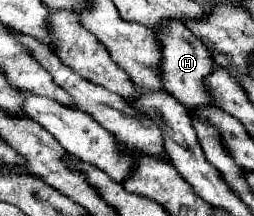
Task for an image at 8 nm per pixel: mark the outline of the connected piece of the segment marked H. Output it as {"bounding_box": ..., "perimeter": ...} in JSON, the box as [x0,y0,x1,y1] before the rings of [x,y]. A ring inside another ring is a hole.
{"bounding_box":[155,23,215,111],"perimeter":[[[171,23],[171,27],[163,27],[163,31],[155,33],[163,45],[163,63],[161,63],[163,85],[189,111],[199,109],[199,107],[213,107],[215,105],[213,97],[205,85],[205,77],[211,75],[213,67],[215,67],[215,61],[213,61],[209,49],[185,25]],[[163,31],[167,31],[167,35],[163,35]]]}

